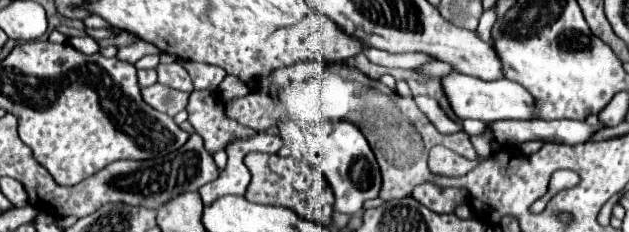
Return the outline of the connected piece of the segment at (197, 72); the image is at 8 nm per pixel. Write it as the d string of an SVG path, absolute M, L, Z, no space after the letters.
M182 61L182 65L186 67L186 71L192 77L194 89L208 89L208 91L216 91L220 81L224 79L226 71L214 65L206 65L206 63L196 63L196 61Z

